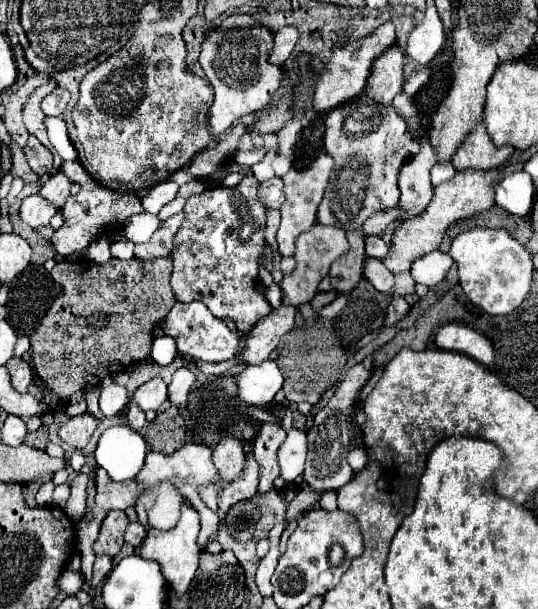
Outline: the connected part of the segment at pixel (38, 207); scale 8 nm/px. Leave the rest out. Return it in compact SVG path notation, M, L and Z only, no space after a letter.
M32 194L32 196L24 198L22 206L20 206L20 218L26 224L30 224L32 228L46 226L56 212L58 212L58 208L54 204L50 204L46 198L42 198L40 194Z

